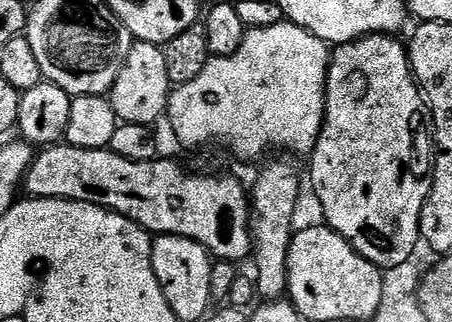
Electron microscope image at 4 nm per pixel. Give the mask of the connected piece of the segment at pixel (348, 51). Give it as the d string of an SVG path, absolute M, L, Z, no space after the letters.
M392 34L365 36L363 40L355 40L349 44L341 44L331 53L328 65L328 85L324 91L324 125L316 146L310 153L312 159L312 188L316 191L316 200L324 211L327 227L332 228L359 256L366 258L381 270L402 265L413 253L414 244L420 238L420 219L424 209L424 201L432 192L432 170L434 167L434 129L430 123L430 109L420 91L416 77L412 75L412 64L408 60L408 49L403 43L396 41Z

